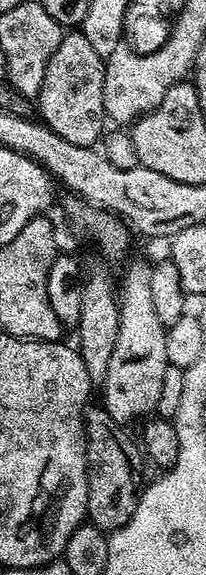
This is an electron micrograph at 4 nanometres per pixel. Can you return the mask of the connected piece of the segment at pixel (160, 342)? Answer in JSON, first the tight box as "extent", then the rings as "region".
{"extent":[102,260,170,426],"region":[[[136,260],[124,272],[124,281],[118,284],[120,325],[118,342],[114,342],[114,355],[102,385],[102,406],[114,418],[114,422],[131,426],[156,412],[158,398],[162,394],[162,378],[170,367],[166,358],[166,325],[158,322],[150,290],[152,264]]]}

